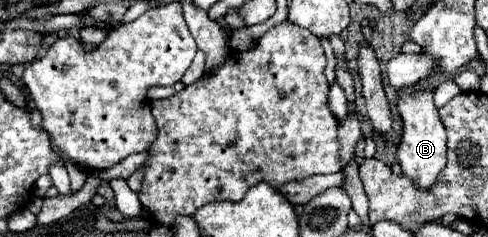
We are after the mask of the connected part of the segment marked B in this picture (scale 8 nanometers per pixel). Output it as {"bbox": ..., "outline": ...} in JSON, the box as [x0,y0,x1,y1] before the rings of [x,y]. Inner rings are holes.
{"bbox":[398,92,446,190],"outline":[[[432,92],[404,94],[398,98],[398,110],[404,120],[404,136],[398,146],[398,162],[404,174],[422,190],[430,188],[446,168],[446,128],[432,102]]]}

